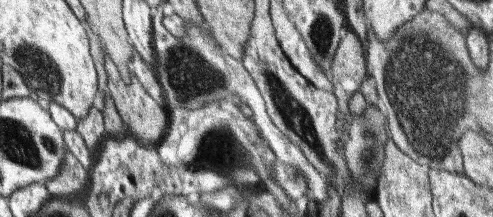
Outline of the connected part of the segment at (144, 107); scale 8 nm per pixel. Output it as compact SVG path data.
M104 52L104 69L108 73L107 87L109 94L114 100L116 110L118 110L124 122L127 134L132 134L138 140L138 144L158 145L164 138L168 128L169 112L164 106L158 104L158 101L151 94L148 94L148 91L142 86L132 71L130 72L132 82L126 84L120 74L120 70L118 70L106 52Z

